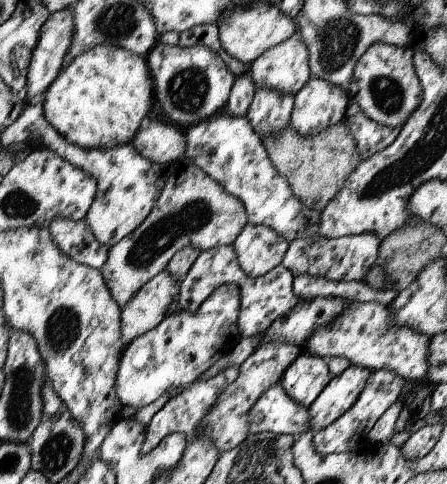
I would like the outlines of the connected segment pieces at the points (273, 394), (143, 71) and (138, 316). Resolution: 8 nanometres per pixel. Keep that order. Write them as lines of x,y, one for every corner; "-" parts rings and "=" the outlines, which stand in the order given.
281,384
270,387
251,411
249,434
272,432
277,435
302,436
312,430
310,408
298,404
=
98,45
60,70
43,101
46,120
80,148
112,150
130,144
137,138
140,122
152,106
152,79
151,69
137,53
118,46
=
168,270
154,276
142,287
130,304
120,306
122,337
126,345
157,327
179,308
181,280

